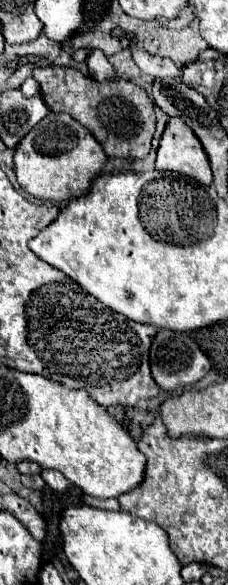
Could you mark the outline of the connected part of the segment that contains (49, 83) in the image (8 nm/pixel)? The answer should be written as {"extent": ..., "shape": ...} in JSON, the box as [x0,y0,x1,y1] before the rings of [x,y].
{"extent":[34,66,156,156],"shape":[[[36,66],[34,78],[40,84],[40,94],[48,108],[66,112],[84,128],[88,128],[104,148],[106,156],[148,156],[150,142],[156,130],[156,114],[154,102],[144,88],[130,80],[96,82],[90,76],[84,76],[80,70],[68,66]]]}

